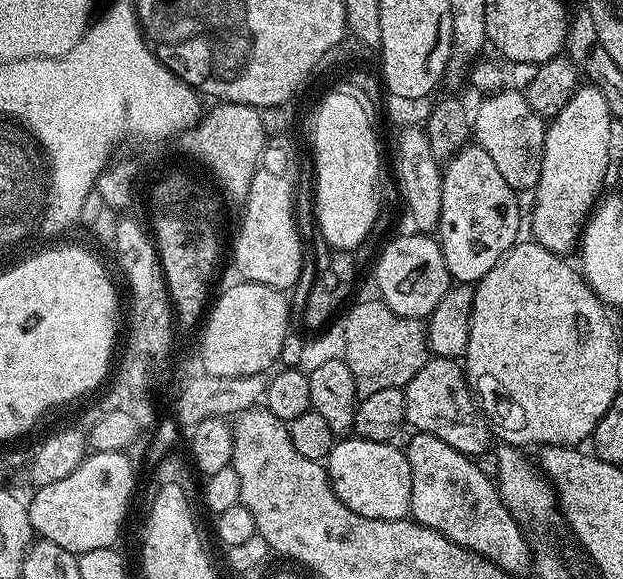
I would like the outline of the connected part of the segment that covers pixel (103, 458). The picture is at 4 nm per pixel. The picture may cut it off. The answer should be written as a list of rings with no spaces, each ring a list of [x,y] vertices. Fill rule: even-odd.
[[[119,450],[90,453],[71,476],[36,487],[32,491],[33,499],[27,502],[34,535],[76,555],[95,552],[95,548],[116,547],[129,501],[133,498],[133,485],[137,482],[133,462],[127,455]]]

